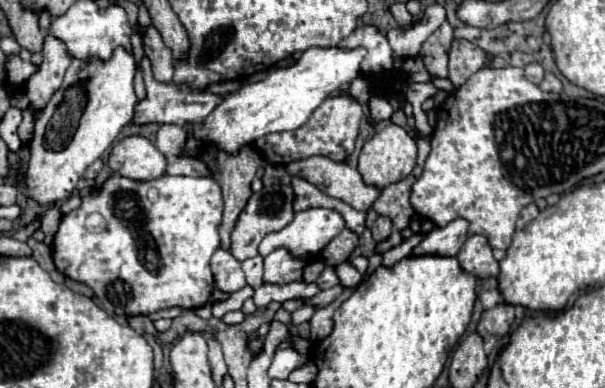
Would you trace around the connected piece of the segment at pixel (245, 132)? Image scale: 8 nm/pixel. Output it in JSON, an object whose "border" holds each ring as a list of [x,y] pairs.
{"border":[[[308,48],[294,66],[272,68],[264,80],[244,84],[240,90],[224,96],[220,106],[216,106],[208,118],[188,124],[188,130],[192,130],[192,138],[212,142],[212,146],[220,146],[220,150],[228,150],[228,154],[236,154],[236,150],[254,144],[266,134],[296,130],[310,118],[324,98],[338,90],[338,86],[360,76],[360,62],[364,56],[364,48]]]}

